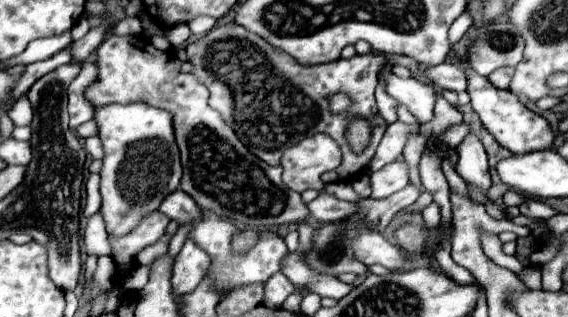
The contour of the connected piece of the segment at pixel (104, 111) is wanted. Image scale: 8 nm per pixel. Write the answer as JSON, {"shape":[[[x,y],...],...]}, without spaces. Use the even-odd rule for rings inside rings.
{"shape":[[[147,102],[125,106],[107,104],[93,108],[93,122],[97,124],[97,136],[105,150],[101,168],[101,214],[107,234],[125,236],[139,226],[143,216],[155,212],[161,202],[179,188],[181,162],[171,128],[171,114]]]}

